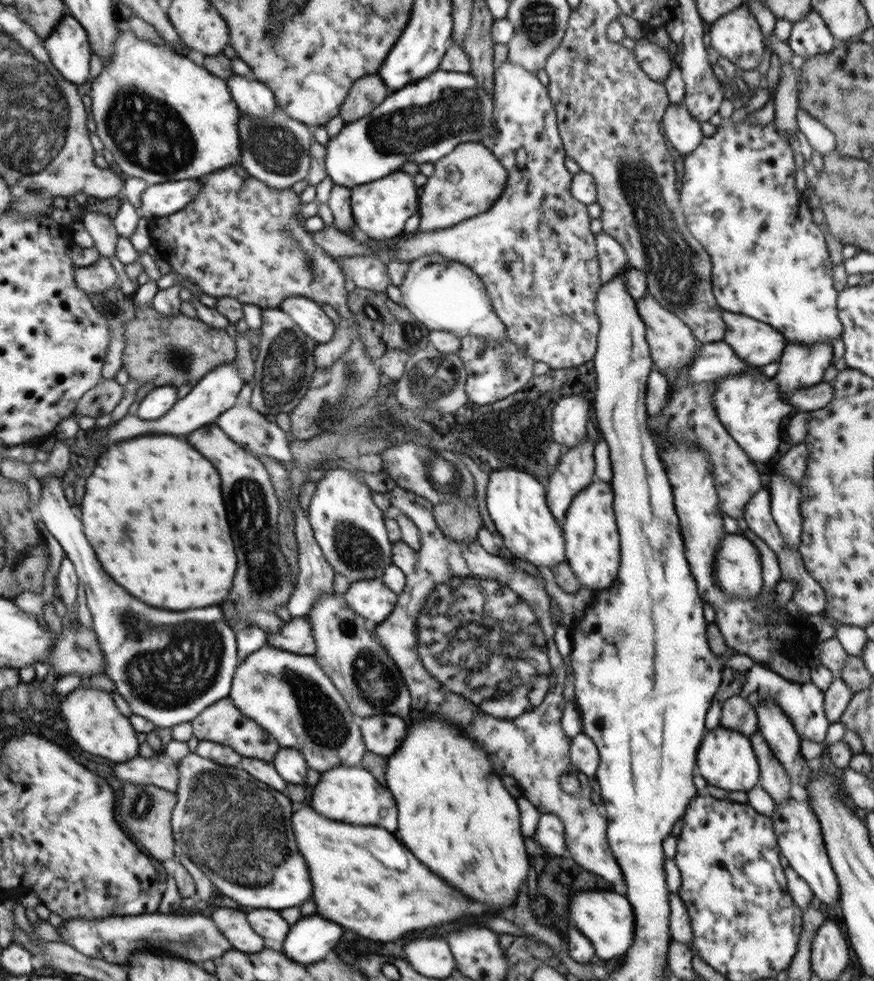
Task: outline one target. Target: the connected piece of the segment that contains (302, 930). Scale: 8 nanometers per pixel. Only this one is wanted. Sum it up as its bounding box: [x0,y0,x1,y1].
[280,914,344,964]

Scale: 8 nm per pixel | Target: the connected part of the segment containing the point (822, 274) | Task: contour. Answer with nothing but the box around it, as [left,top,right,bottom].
[679,120,843,346]

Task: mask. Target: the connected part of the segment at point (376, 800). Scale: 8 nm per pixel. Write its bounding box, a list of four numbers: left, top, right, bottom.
[312,766,398,835]

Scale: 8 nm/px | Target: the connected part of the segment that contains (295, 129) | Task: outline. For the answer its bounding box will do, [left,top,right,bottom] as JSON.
[238,107,312,188]

